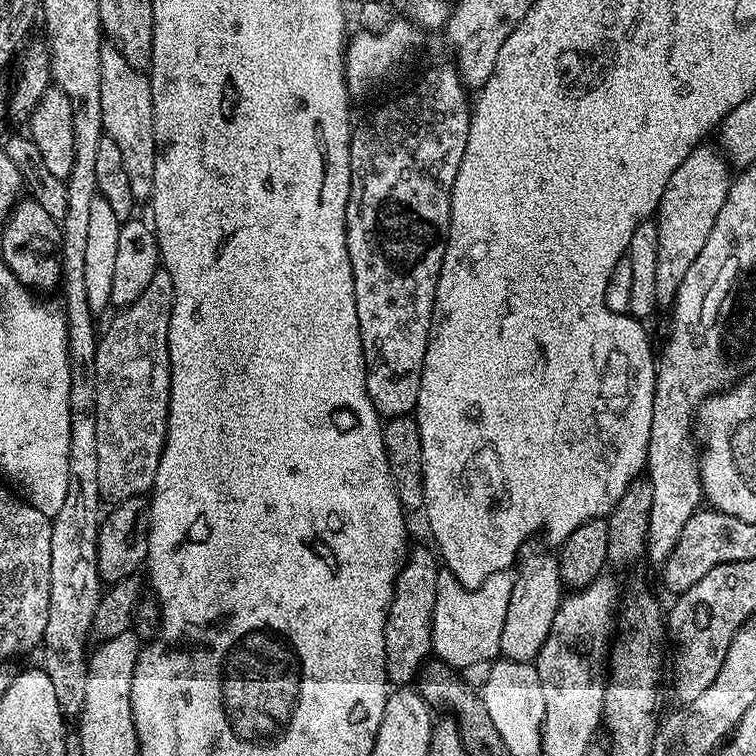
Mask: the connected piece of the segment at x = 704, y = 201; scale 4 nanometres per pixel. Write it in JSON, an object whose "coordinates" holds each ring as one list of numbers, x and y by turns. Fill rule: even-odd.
{"coordinates":[[693,148,682,166,678,166,674,174,670,174,666,190,662,190,660,204,654,213,658,230,658,267,654,269,657,305,675,304,678,286,682,286,686,270,694,266,694,258,698,258,702,246,706,246,706,238,710,238,710,230,714,230,714,218,718,218,718,210,722,210,726,194,732,185,734,176,733,173,728,173,730,165,724,153,712,148]]}

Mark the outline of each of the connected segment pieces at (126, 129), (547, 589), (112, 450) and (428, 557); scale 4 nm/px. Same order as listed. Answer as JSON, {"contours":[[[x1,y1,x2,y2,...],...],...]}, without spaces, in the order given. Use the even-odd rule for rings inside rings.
{"contours":[[[111,46,101,50,100,101,104,135,114,138,126,165,126,178,130,181,130,194,137,202,148,202,154,190,154,162,156,161,156,135,152,117,152,82,141,69,130,66,122,54]],[[532,552,526,556,519,561,514,572,513,593,503,623,499,655,505,660,530,664,542,650,550,626,554,626,554,614,558,614,566,588,560,578,559,559,553,553,551,556,548,552]],[[158,270,154,278,150,278,150,286,142,290,142,294,132,304,127,305,108,324,108,329,103,329,102,335,96,341,96,389,98,390,98,402,96,403,96,421,98,422,98,490,105,501,119,502,129,500,141,494,151,493,152,483,156,477,156,471,160,465,160,455,164,449,164,443,168,441,168,403,170,402,170,374,174,370,170,362,170,350,168,349,168,331,170,330,170,314,172,313,172,295,174,294,174,282,170,274]],[[431,547,409,551,407,560,396,576,394,594,384,627,384,657,389,681,396,686,408,686,417,679,420,667,429,659,432,649,432,615,435,586,438,581,438,556]]]}

